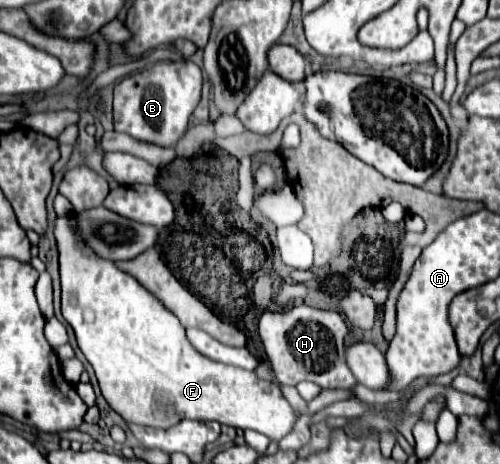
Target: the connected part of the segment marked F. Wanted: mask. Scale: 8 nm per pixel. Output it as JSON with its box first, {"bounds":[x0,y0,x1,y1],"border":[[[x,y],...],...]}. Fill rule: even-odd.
{"bounds":[54,218,294,440],"border":[[[58,218],[56,220],[56,228],[54,228],[54,234],[56,234],[56,242],[58,242],[58,252],[60,252],[60,278],[62,278],[62,316],[66,318],[66,322],[72,326],[74,334],[76,334],[76,342],[78,342],[78,348],[82,350],[82,354],[86,356],[86,360],[92,364],[94,372],[96,372],[96,378],[98,378],[98,386],[100,386],[100,392],[102,396],[106,398],[108,406],[120,414],[126,422],[130,424],[142,424],[142,426],[152,426],[152,428],[170,428],[174,424],[178,424],[180,420],[184,418],[190,418],[190,420],[216,420],[220,424],[226,424],[226,426],[234,426],[234,428],[252,428],[256,432],[262,432],[266,434],[268,438],[274,438],[274,440],[282,440],[286,434],[292,432],[292,426],[294,426],[294,412],[292,412],[292,406],[288,404],[288,400],[282,396],[278,384],[270,384],[270,382],[264,382],[264,380],[258,380],[254,372],[248,372],[248,370],[242,370],[242,368],[236,368],[236,366],[226,366],[222,362],[214,362],[210,358],[206,358],[204,354],[198,354],[198,350],[194,350],[194,346],[190,346],[186,334],[184,334],[184,328],[182,324],[178,322],[178,318],[156,298],[152,296],[146,288],[142,288],[138,284],[136,278],[132,278],[130,274],[124,274],[122,270],[118,270],[114,266],[114,262],[110,260],[102,260],[98,256],[94,256],[94,252],[82,244],[82,238],[78,234],[74,234],[72,230],[72,224],[74,220],[72,218]]]}

